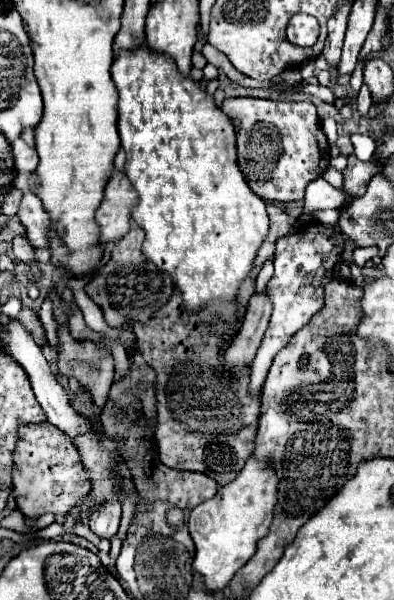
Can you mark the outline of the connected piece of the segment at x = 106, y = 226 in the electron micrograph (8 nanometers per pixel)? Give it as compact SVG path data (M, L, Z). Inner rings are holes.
M114 171L108 185L102 205L96 211L96 221L100 225L102 243L120 239L130 229L130 213L138 201L138 193L126 175Z

